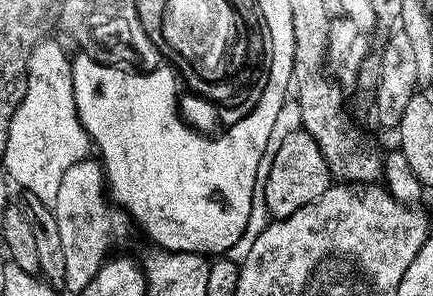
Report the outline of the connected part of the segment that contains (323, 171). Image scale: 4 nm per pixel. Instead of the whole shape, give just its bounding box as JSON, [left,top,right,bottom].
[264,128,331,219]

